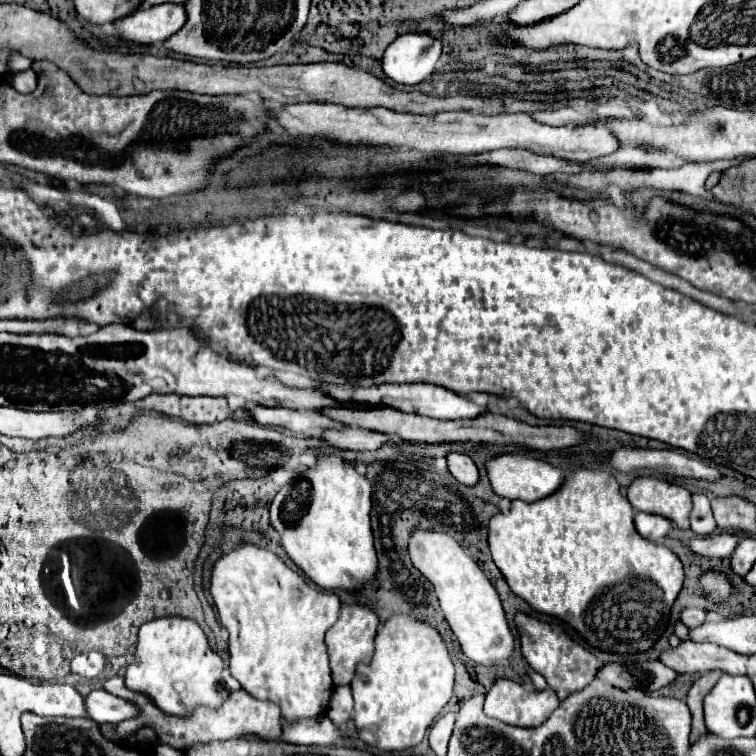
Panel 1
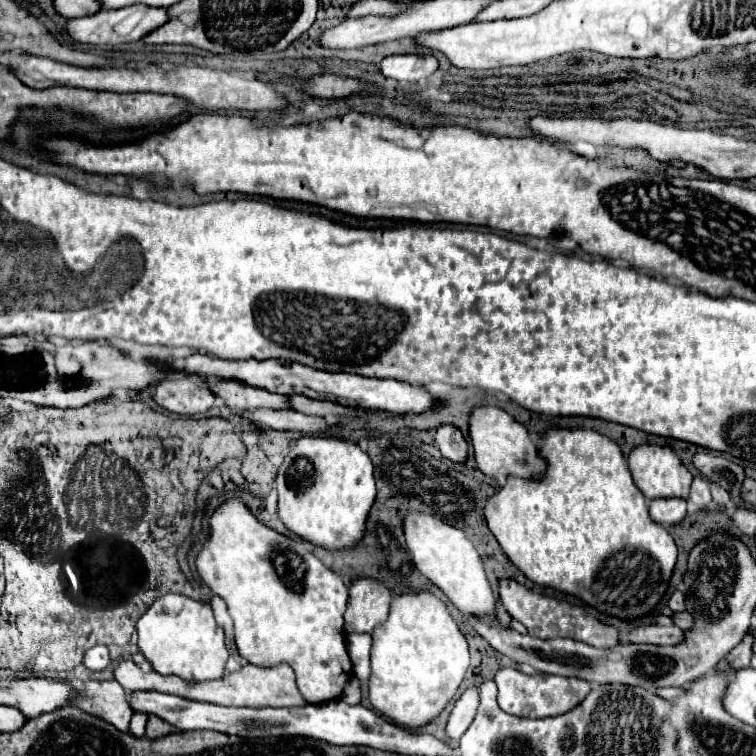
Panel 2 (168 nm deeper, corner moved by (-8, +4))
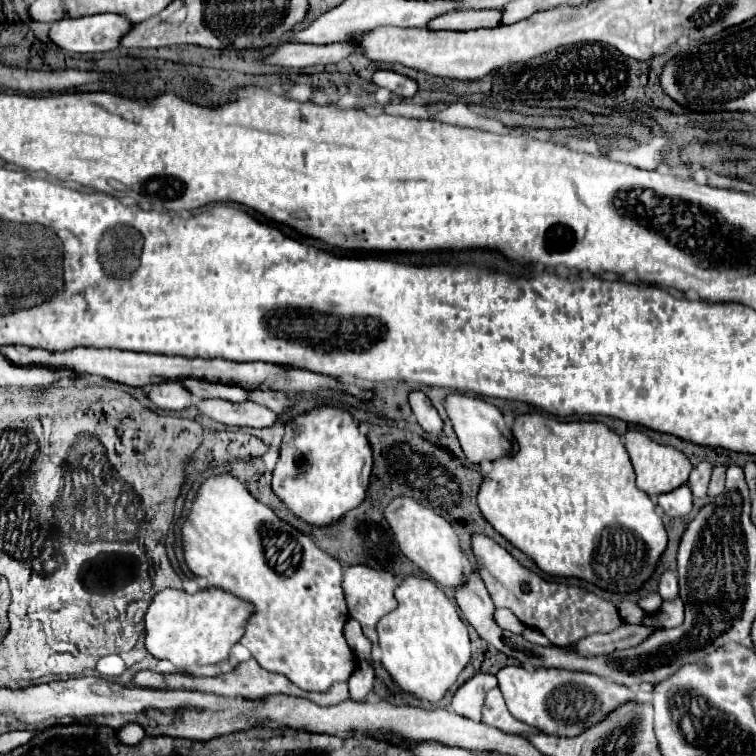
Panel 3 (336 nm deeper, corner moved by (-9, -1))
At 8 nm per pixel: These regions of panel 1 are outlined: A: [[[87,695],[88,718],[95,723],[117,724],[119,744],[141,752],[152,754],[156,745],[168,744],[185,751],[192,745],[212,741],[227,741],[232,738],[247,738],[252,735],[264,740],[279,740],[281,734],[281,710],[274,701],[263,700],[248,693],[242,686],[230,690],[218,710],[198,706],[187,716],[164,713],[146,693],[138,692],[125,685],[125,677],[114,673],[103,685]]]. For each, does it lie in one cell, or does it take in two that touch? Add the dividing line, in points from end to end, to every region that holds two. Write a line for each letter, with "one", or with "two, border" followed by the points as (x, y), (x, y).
A: two, border (104, 689), (132, 701), (140, 710), (137, 716), (124, 719), (117, 724)

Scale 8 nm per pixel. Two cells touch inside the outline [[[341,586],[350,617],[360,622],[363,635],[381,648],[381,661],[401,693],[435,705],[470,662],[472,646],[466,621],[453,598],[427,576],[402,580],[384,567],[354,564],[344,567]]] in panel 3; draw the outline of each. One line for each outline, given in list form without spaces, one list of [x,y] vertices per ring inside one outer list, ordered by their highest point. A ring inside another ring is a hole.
[[[361,564],[344,567],[341,586],[343,587],[349,616],[360,622],[363,635],[373,645],[378,644],[377,622],[397,608],[398,603],[394,591],[398,583],[399,579],[397,579],[396,574],[384,567],[376,568]]]
[[[411,575],[399,580],[394,595],[397,608],[379,619],[376,624],[378,645],[381,648],[381,661],[385,670],[394,679],[401,693],[406,693],[435,705],[439,704],[444,694],[453,686],[460,672],[470,662],[472,646],[466,621],[464,621],[453,598],[445,596],[447,590],[442,589],[427,576]]]

